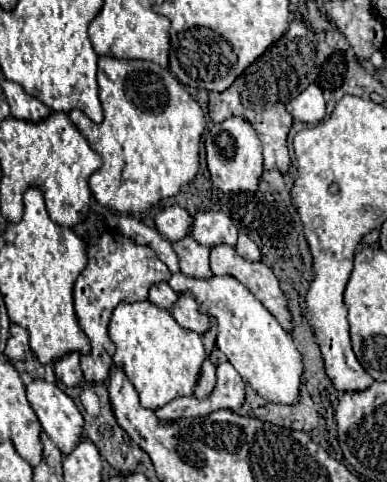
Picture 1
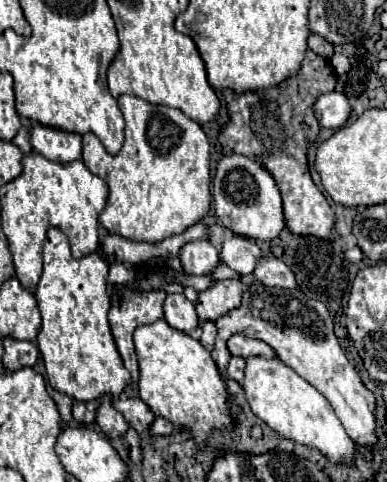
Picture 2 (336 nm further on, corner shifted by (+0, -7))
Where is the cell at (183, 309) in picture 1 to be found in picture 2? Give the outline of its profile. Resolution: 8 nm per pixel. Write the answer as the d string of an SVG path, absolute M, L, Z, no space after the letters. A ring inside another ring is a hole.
M233 334L229 340L227 340L227 348L233 356L273 356L273 350L263 344L261 340L255 340L255 338L249 338L249 336L243 336L243 334Z

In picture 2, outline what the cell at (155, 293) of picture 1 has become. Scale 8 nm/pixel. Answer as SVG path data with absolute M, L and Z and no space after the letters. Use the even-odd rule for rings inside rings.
M167 294L163 302L163 314L165 322L175 330L189 334L197 328L195 306L183 294Z

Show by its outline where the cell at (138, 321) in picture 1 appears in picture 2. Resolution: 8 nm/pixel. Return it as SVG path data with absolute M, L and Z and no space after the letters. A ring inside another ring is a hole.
M165 320L139 326L133 332L135 352L139 360L139 398L155 416L171 420L177 428L187 426L191 436L205 444L213 428L231 426L229 392L221 380L211 354L185 332L171 328Z

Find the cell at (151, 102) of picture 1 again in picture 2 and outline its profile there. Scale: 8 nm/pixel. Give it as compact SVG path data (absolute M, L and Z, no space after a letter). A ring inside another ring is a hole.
M129 94L119 96L117 102L125 116L125 144L115 156L103 150L103 144L97 136L83 134L83 164L109 186L109 200L99 214L99 224L107 232L135 242L159 242L167 236L181 234L209 212L209 140L203 128L177 108L151 104Z

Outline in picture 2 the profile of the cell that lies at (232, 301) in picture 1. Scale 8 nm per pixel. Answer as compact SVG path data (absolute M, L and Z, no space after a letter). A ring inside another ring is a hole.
M247 358L243 390L253 414L259 416L269 428L273 428L283 438L313 446L325 456L329 456L333 462L349 462L353 458L355 442L343 430L329 400L305 378L301 378L293 368L289 368L281 358Z

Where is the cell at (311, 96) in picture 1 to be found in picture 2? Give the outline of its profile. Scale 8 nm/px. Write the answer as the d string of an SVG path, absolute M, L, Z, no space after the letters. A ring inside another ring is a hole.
M329 92L329 94L321 94L317 98L317 102L313 104L313 112L315 112L315 118L319 120L321 128L335 128L337 130L349 118L351 108L347 104L345 94Z

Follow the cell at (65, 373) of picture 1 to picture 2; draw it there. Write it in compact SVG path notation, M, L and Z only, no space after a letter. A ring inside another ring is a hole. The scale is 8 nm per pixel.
M97 400L93 402L73 402L73 418L81 424L91 424L95 420L95 410L97 410Z

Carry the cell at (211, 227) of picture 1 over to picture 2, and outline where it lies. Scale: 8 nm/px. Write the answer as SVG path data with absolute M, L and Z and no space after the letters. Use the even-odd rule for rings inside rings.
M231 236L223 240L223 248L219 252L221 262L225 262L237 274L251 274L255 264L261 260L259 246L245 236Z

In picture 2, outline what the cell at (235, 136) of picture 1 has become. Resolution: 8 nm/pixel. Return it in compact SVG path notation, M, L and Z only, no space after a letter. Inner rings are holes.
M229 154L217 162L217 174L213 180L213 198L217 218L223 222L225 228L229 228L239 236L255 240L273 240L285 226L281 192L277 188L273 174L257 160L251 160L247 156Z

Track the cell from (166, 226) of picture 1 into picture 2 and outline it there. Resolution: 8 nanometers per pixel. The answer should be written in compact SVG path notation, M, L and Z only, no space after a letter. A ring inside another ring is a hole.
M193 240L179 250L179 260L185 272L207 274L217 266L219 250L209 240Z

